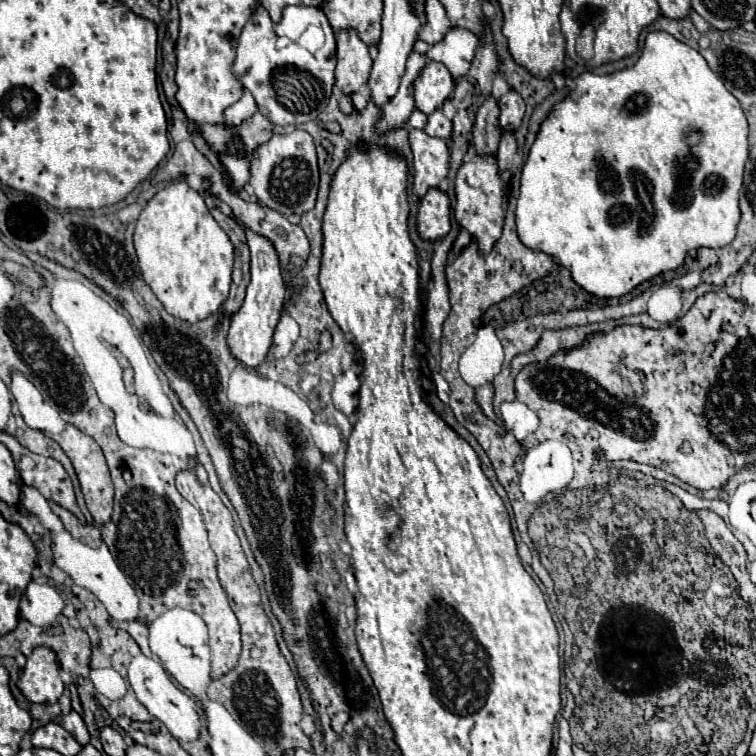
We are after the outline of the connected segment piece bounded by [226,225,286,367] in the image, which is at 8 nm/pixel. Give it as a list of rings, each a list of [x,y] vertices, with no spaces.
[[[242,225],[242,229],[246,233],[246,241],[250,247],[250,285],[246,289],[246,299],[244,299],[242,307],[230,315],[230,329],[228,329],[226,341],[230,345],[232,355],[238,361],[242,361],[246,367],[258,367],[266,359],[268,349],[272,345],[272,335],[274,335],[274,329],[276,329],[282,309],[284,309],[286,283],[282,279],[278,253],[276,253],[272,241],[244,225]]]

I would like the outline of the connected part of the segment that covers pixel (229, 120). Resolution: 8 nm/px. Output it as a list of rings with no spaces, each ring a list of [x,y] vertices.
[[[244,89],[242,99],[226,109],[226,125],[240,125],[240,121],[252,117],[254,113],[256,113],[256,101],[254,101],[252,93],[248,93]]]

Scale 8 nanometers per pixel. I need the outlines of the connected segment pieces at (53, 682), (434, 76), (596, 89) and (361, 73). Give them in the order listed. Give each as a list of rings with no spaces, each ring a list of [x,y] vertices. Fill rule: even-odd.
[[[36,647],[28,657],[18,687],[32,703],[56,703],[64,691],[56,653],[48,647]]]
[[[428,61],[424,73],[420,75],[420,81],[416,81],[416,107],[422,113],[430,115],[442,107],[442,103],[450,97],[452,91],[454,79],[446,65]]]
[[[652,31],[644,41],[640,59],[622,71],[610,75],[596,75],[584,71],[574,79],[576,87],[566,93],[564,99],[554,103],[548,117],[542,121],[534,145],[530,147],[528,159],[522,169],[520,195],[516,207],[518,237],[530,249],[550,255],[556,263],[570,271],[570,277],[586,293],[594,297],[620,297],[630,293],[636,285],[648,281],[654,275],[672,271],[684,263],[690,249],[700,247],[724,247],[736,235],[736,225],[740,221],[738,193],[742,187],[744,163],[748,159],[748,123],[738,99],[724,87],[720,77],[708,67],[706,59],[692,47],[680,43],[666,31]]]
[[[354,29],[338,31],[336,41],[338,41],[336,85],[344,93],[356,93],[362,85],[366,85],[370,69],[372,69],[368,45],[358,37]]]

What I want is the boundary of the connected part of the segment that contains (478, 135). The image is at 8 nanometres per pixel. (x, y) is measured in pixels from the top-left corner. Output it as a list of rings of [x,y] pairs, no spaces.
[[[492,93],[484,99],[484,103],[478,107],[476,123],[472,129],[472,143],[476,147],[476,153],[496,153],[498,141],[500,141],[500,129],[498,129],[498,101],[492,97]]]

